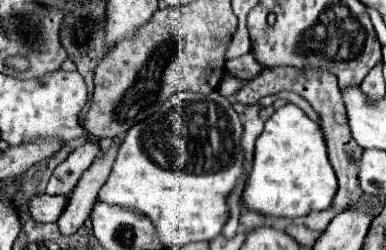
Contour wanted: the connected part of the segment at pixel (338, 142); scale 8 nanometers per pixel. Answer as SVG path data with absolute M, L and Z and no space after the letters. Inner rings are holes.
M295 67L263 69L255 79L247 81L247 85L237 93L235 99L243 105L251 105L251 103L257 103L261 97L273 95L273 93L279 93L279 91L295 91L295 93L303 95L311 103L311 107L319 113L321 127L323 127L323 133L325 133L325 141L327 141L327 147L329 147L329 161L331 161L335 175L339 179L339 189L337 189L337 195L333 199L331 209L335 213L351 209L355 205L355 201L363 197L363 191L361 191L359 179L357 179L357 165L359 165L359 159L363 155L363 149L351 139L351 131L347 127L347 113L345 113L345 107L343 107L343 97L341 97L341 91L337 87L335 75L331 75L329 71L299 71Z

